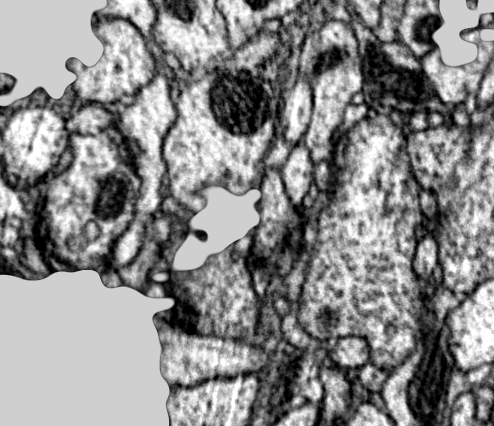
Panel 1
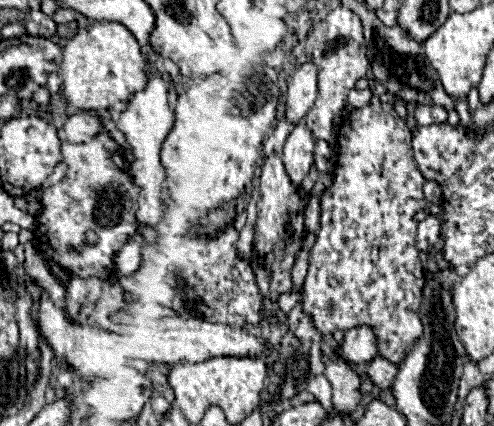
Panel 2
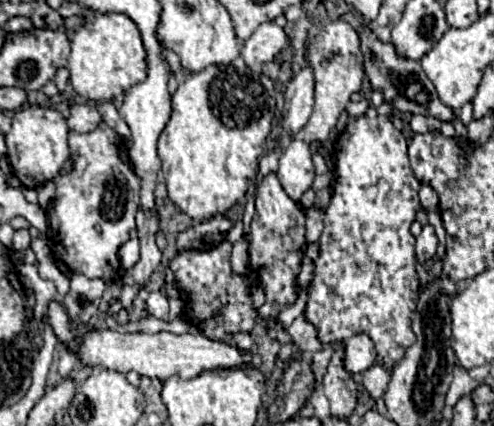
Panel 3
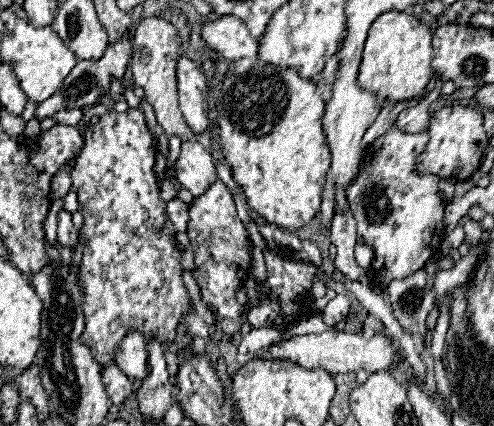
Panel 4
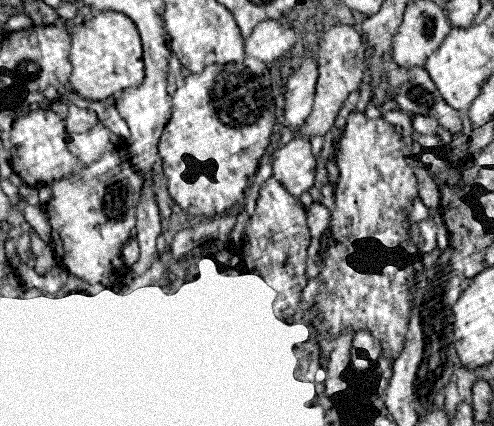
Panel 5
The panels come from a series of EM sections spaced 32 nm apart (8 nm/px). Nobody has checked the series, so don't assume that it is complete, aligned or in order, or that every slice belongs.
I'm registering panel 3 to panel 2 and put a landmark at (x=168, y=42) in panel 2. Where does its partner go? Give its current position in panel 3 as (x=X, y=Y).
(x=171, y=32)

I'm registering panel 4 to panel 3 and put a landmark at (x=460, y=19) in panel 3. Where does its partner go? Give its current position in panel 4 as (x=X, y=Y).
(x=42, y=18)

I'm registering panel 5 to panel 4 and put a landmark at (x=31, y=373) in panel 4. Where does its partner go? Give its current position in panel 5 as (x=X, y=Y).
(x=460, y=372)

